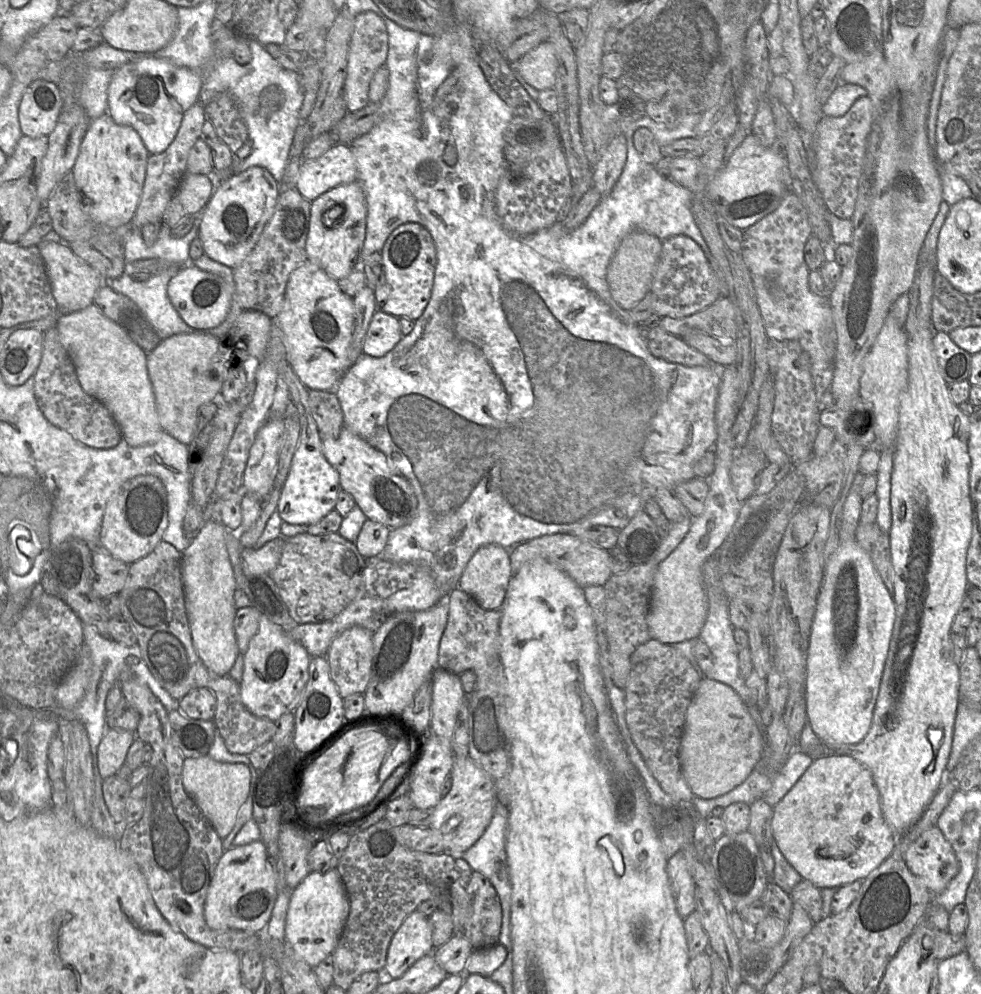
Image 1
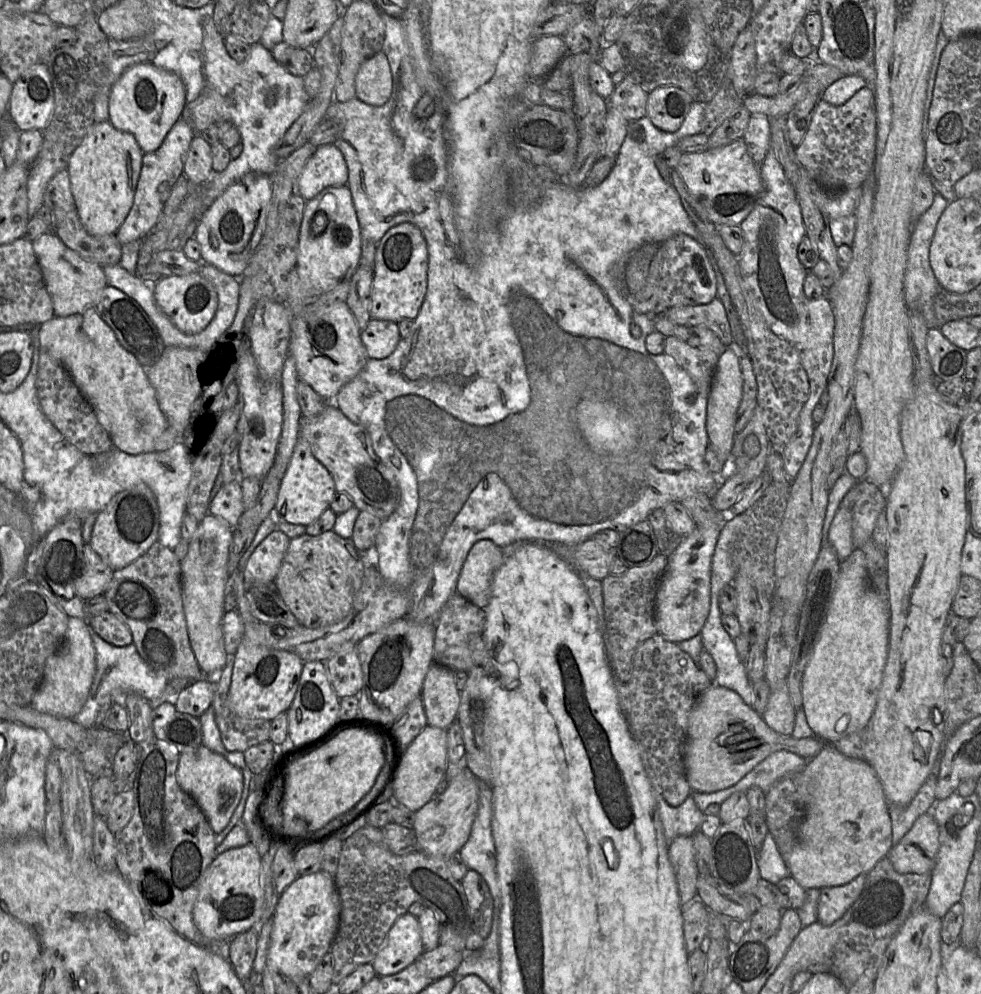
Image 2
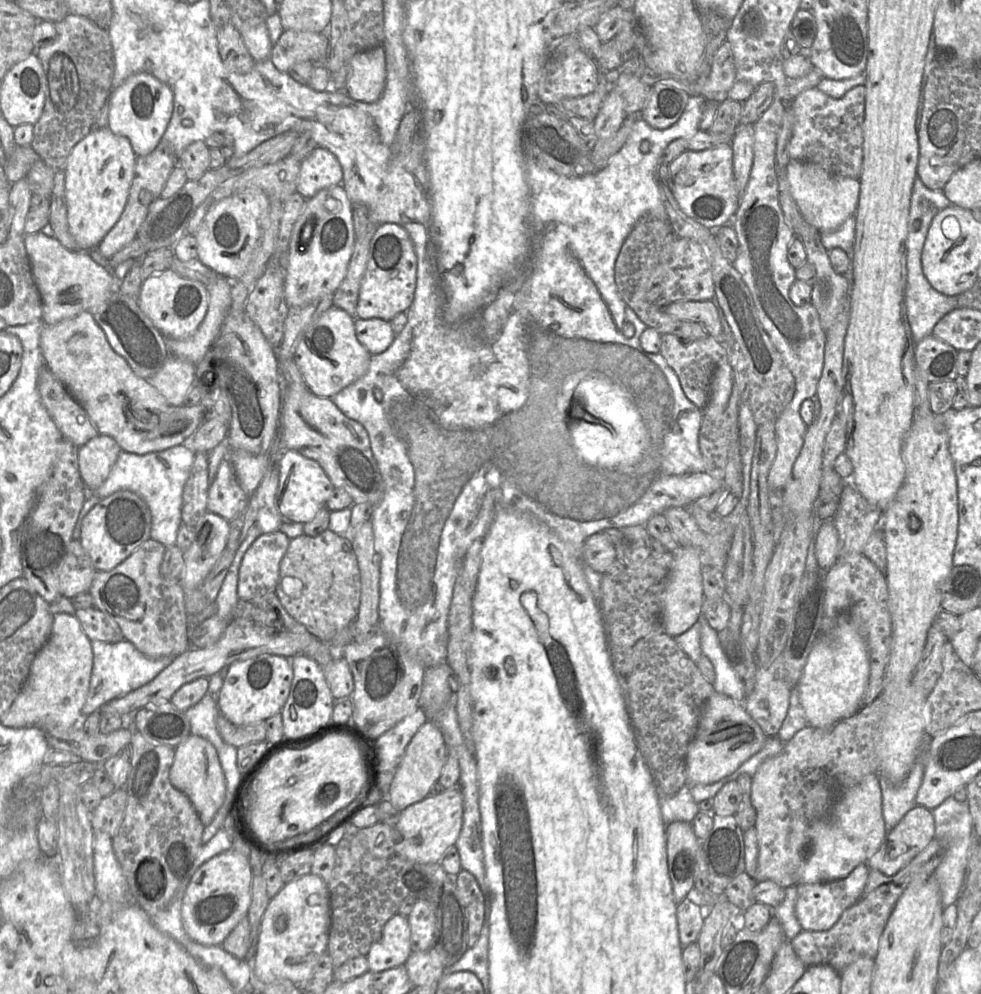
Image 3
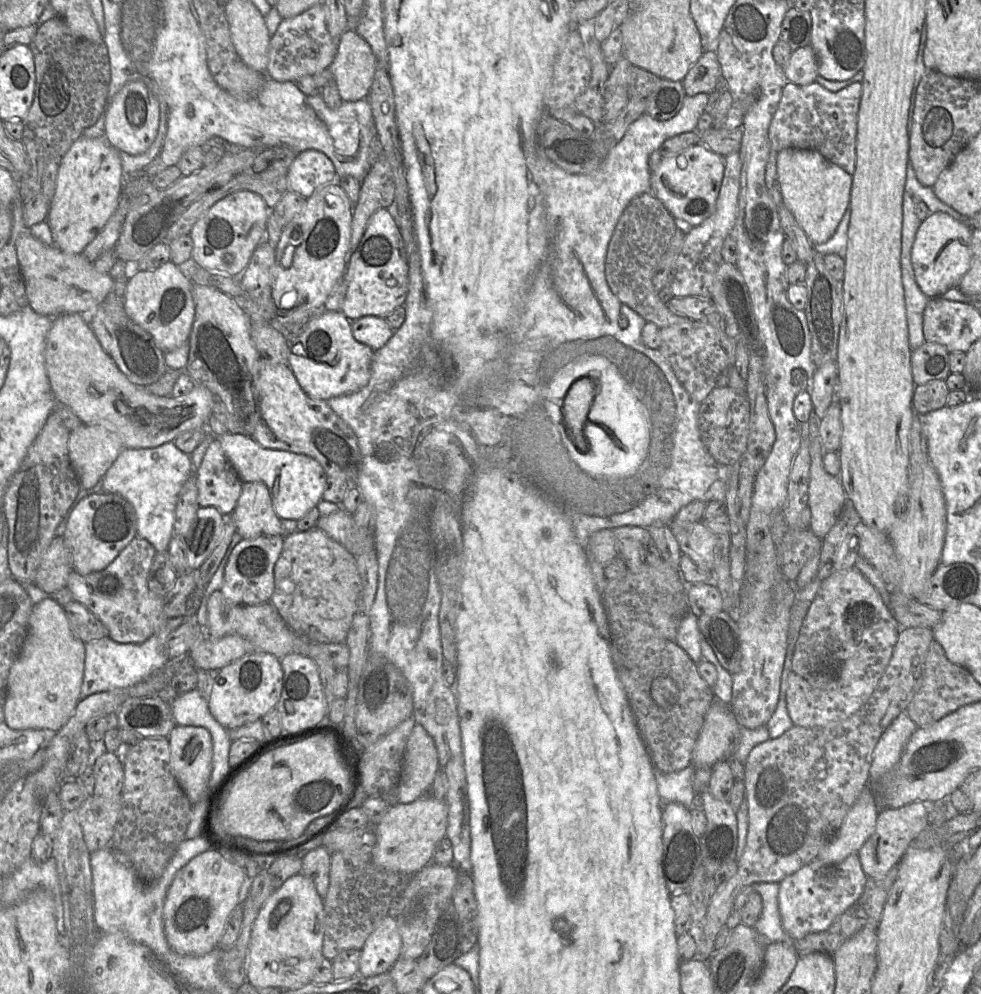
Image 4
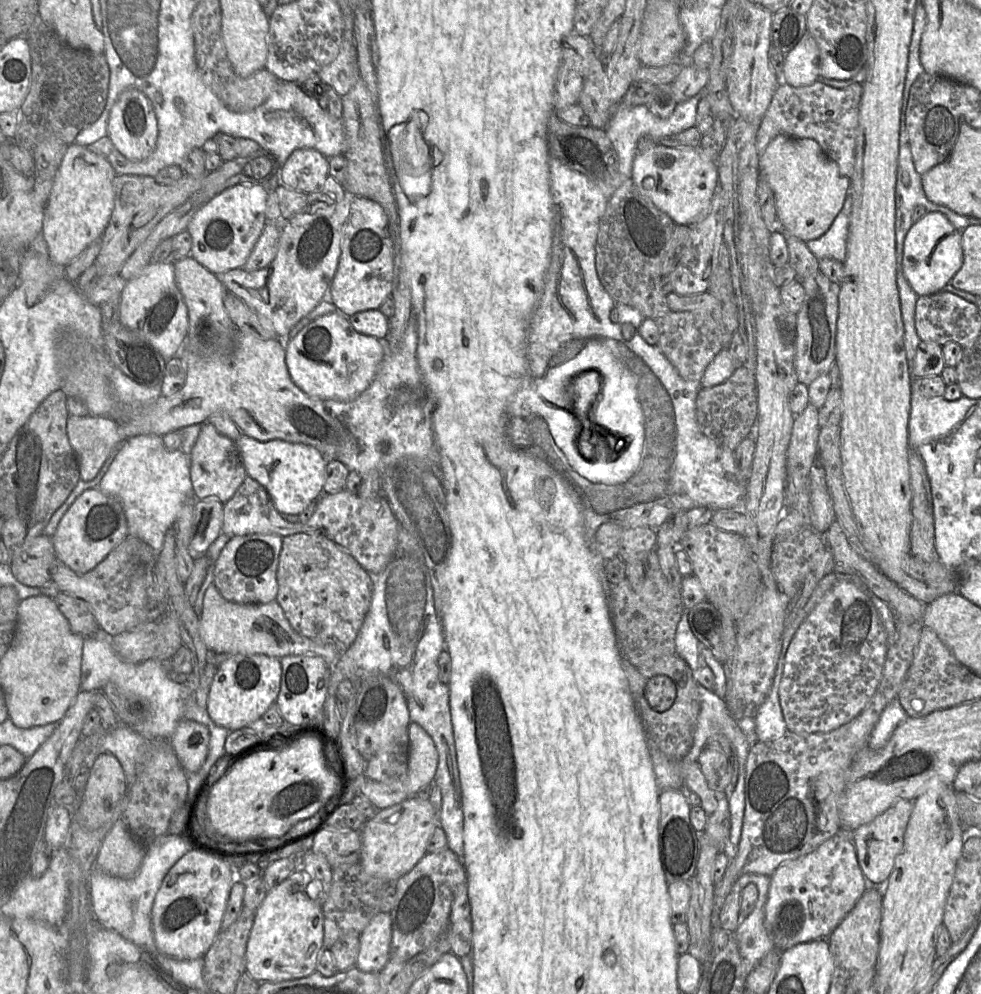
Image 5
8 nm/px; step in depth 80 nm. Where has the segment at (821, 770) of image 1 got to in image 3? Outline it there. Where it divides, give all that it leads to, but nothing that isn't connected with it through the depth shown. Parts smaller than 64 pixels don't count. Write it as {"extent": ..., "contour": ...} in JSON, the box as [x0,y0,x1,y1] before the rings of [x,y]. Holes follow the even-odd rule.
{"extent":[800,772,887,884],"contour":[[[877,772],[869,773],[858,784],[843,792],[823,828],[816,832],[802,866],[800,884],[846,878],[859,864],[865,864],[878,851],[887,832],[879,775]]]}

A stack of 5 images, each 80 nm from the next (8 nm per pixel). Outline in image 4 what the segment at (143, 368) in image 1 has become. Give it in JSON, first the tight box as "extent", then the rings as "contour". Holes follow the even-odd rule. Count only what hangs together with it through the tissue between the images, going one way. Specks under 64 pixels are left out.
{"extent":[45,314,217,449],"contour":[[[64,314],[54,318],[53,324],[46,335],[45,345],[45,364],[46,371],[50,381],[50,385],[56,402],[68,406],[82,421],[87,425],[101,425],[108,430],[116,433],[124,448],[140,449],[155,448],[164,443],[173,442],[173,440],[181,433],[201,428],[207,423],[217,397],[206,387],[195,385],[187,394],[179,397],[173,396],[156,396],[146,391],[142,386],[131,382],[117,367],[112,358],[104,351],[97,337],[95,336],[90,324],[81,314]]]}

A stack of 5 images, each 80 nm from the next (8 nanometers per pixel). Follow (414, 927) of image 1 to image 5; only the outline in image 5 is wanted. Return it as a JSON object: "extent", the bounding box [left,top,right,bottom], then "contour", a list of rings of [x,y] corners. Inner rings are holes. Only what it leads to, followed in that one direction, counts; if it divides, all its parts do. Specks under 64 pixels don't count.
{"extent":[355,914,391,973],"contour":[[[376,914],[360,933],[355,967],[367,973],[379,973],[389,961],[391,933],[390,914]]]}

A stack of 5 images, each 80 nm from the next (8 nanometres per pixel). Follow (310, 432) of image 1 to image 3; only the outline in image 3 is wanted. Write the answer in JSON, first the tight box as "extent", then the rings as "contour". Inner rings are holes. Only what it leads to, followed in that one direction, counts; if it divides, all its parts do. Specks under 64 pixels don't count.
{"extent":[275,450,334,523],"contour":[[[285,450],[279,459],[279,484],[275,506],[284,521],[308,523],[316,514],[326,508],[326,502],[334,487],[322,467],[295,450]]]}

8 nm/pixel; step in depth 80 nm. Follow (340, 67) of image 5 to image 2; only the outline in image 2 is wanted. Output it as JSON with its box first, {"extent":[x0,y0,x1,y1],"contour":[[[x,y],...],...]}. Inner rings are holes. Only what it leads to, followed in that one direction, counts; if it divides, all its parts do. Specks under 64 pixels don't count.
{"extent":[355,51,393,105],"contour":[[[380,51],[364,61],[355,79],[356,99],[372,105],[386,103],[393,92],[391,68],[386,54]]]}

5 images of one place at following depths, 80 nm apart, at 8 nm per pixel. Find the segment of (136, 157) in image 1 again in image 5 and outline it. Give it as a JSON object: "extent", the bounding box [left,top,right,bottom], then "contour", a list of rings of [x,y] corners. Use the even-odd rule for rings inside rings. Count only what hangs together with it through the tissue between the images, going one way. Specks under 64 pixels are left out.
{"extent":[41,143,116,268],"contour":[[[75,143],[68,146],[44,208],[41,231],[54,264],[65,268],[91,243],[100,239],[113,211],[113,179],[116,175],[103,156]]]}

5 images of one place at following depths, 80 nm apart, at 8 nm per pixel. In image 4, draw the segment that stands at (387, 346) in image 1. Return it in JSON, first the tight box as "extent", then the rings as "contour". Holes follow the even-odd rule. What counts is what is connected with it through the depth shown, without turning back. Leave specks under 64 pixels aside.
{"extent":[351,315,394,351],"contour":[[[373,315],[355,319],[351,321],[351,324],[355,339],[374,351],[381,349],[394,331],[386,319]]]}

